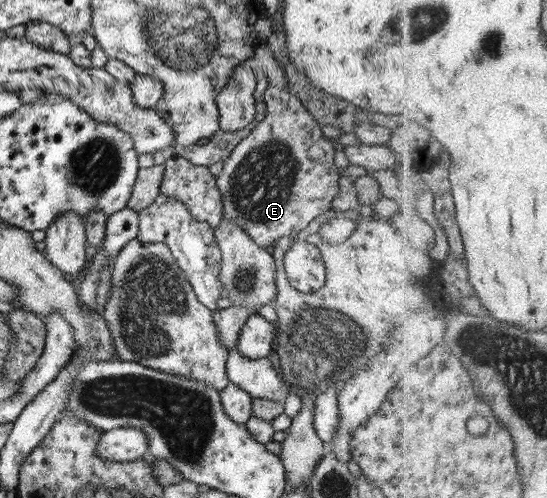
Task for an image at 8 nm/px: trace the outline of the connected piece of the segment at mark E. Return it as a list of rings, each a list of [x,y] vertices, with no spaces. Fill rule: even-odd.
[[[264,41],[257,42],[253,58],[260,63],[260,69],[268,80],[263,93],[265,114],[256,127],[232,148],[220,173],[215,176],[215,183],[222,198],[221,219],[228,219],[228,223],[242,228],[256,246],[266,248],[280,237],[294,238],[310,220],[328,209],[329,201],[337,193],[337,177],[332,144],[321,137],[320,127],[306,113],[307,109],[298,97],[290,93],[287,77]]]

